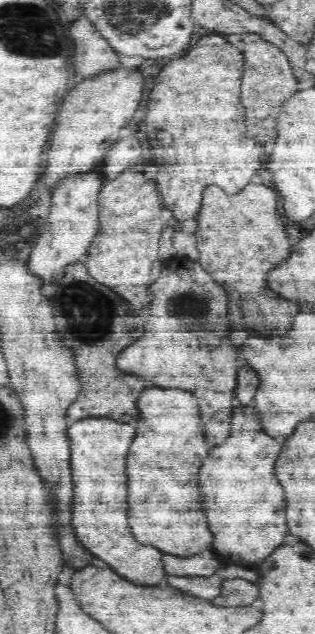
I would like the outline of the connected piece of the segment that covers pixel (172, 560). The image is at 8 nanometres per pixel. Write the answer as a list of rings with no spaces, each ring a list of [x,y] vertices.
[[[203,551],[193,557],[175,557],[169,553],[161,553],[161,561],[166,576],[175,577],[209,577],[221,565],[219,557],[215,557],[213,551]]]

